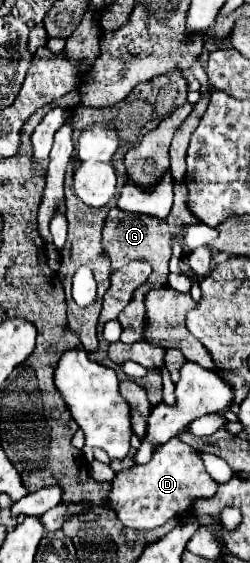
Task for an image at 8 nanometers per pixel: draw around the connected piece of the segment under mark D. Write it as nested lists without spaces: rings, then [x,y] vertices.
[[[178,437],[158,447],[152,459],[144,465],[132,465],[116,473],[106,505],[130,529],[156,529],[170,519],[188,519],[194,515],[196,499],[210,499],[216,495],[218,483],[204,471],[200,453]]]

